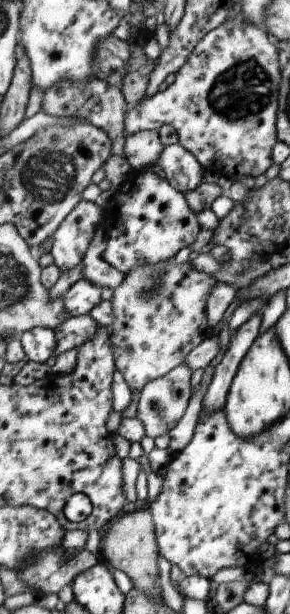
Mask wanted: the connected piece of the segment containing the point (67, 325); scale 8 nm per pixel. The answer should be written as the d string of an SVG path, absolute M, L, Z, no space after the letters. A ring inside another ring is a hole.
M89 314L65 319L59 327L52 330L56 338L55 348L44 363L52 366L60 352L71 348L78 349L98 331L98 328L98 324Z

